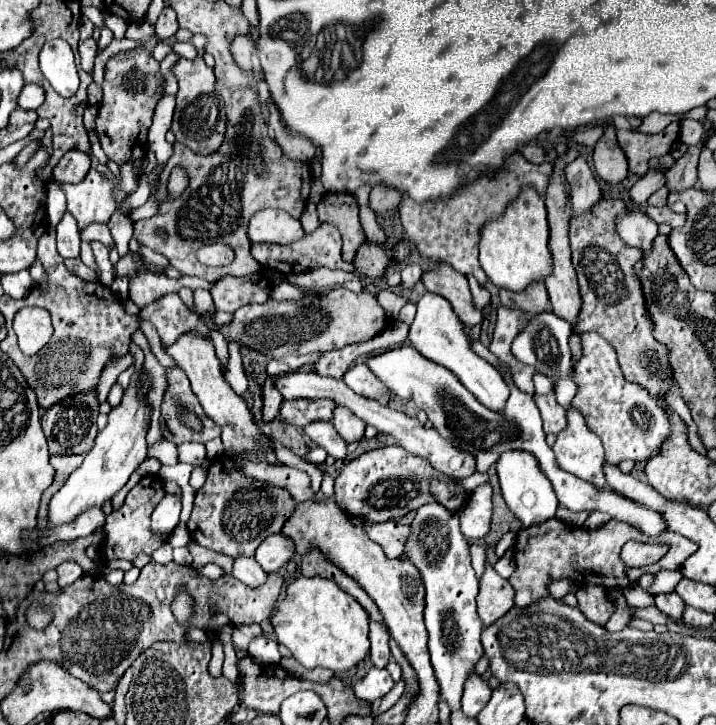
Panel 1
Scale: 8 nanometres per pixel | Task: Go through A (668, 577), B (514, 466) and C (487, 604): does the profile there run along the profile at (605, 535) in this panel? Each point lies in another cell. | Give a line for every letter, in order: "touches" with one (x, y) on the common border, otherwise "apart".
A: touches (666, 569)
B: touches (538, 523)
C: touches (514, 591)

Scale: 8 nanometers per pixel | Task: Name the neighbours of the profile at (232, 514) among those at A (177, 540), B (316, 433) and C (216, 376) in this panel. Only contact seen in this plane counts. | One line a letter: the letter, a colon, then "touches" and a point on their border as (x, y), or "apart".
A: touches (188, 531)
B: apart
C: touches (228, 456)

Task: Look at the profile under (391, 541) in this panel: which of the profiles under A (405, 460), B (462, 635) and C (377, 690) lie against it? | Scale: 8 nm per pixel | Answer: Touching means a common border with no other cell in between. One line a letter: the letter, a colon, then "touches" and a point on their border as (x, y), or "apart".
A: touches (380, 521)
B: touches (406, 539)
C: apart

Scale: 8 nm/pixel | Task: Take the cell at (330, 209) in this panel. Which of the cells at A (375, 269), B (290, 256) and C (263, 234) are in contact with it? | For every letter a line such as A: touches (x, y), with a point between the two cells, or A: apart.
A: touches (357, 250)
B: touches (339, 239)
C: apart

